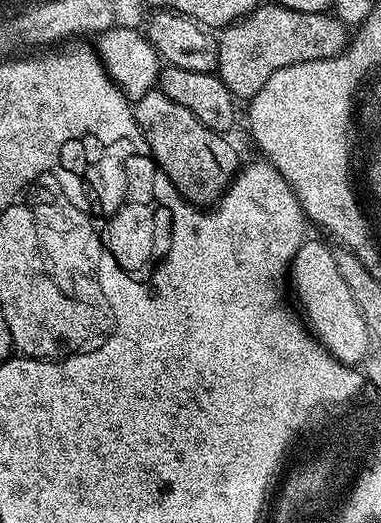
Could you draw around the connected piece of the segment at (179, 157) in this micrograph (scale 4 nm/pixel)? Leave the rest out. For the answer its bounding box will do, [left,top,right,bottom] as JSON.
[133,88,241,204]

